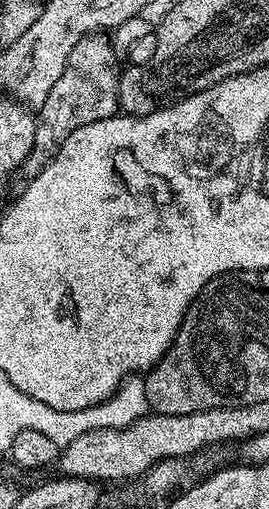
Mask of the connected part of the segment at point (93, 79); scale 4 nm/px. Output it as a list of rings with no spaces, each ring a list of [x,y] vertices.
[[[104,35],[80,38],[70,51],[70,59],[66,59],[62,75],[58,75],[58,83],[50,87],[46,103],[42,103],[35,114],[34,147],[22,166],[25,178],[38,176],[50,164],[52,156],[60,150],[60,144],[78,127],[86,127],[86,123],[104,121],[107,117],[113,116],[118,109],[119,88],[120,73],[111,40]]]

